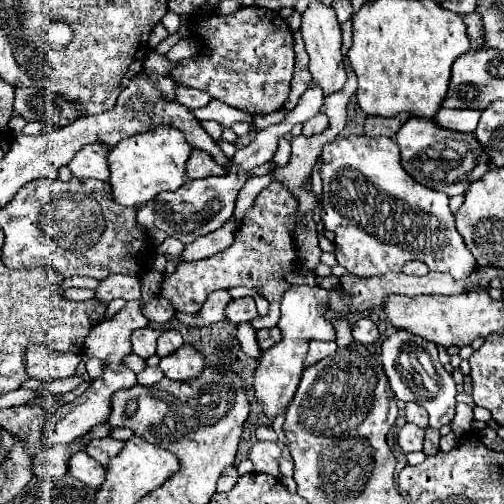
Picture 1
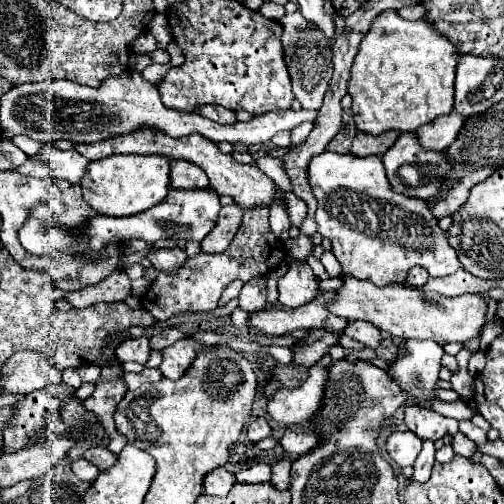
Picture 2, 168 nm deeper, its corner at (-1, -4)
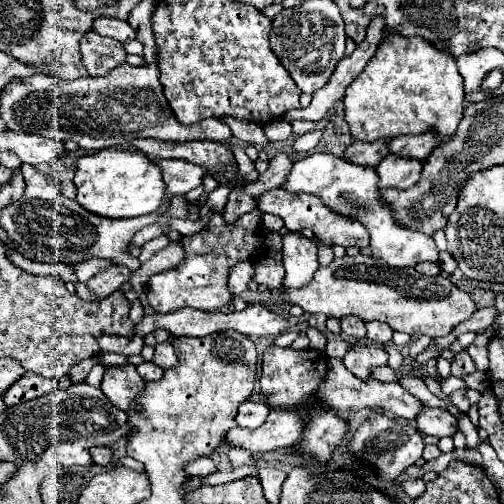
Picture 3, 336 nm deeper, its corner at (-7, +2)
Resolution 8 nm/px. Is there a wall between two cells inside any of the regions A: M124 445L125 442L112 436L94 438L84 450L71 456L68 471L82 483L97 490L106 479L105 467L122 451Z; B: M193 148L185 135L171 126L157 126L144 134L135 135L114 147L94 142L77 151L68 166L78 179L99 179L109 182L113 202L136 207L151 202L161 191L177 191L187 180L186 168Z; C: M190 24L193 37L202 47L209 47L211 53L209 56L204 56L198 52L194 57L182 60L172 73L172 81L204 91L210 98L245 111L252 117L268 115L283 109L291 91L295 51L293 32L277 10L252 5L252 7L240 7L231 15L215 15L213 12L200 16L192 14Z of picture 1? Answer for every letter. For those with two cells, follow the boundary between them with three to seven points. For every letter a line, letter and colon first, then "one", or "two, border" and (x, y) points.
A: two, border (84, 450), (94, 459), (104, 468)
B: two, border (110, 147), (107, 155), (109, 181)
C: one

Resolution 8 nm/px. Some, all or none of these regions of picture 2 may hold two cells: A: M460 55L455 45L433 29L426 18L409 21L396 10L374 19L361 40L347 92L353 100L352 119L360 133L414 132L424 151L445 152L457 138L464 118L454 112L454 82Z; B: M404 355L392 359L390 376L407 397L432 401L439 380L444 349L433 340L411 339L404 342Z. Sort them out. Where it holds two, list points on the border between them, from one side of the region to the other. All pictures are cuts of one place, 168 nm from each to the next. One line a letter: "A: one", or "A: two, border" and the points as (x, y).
A: two, border (453, 112), (437, 116), (413, 131)
B: one

